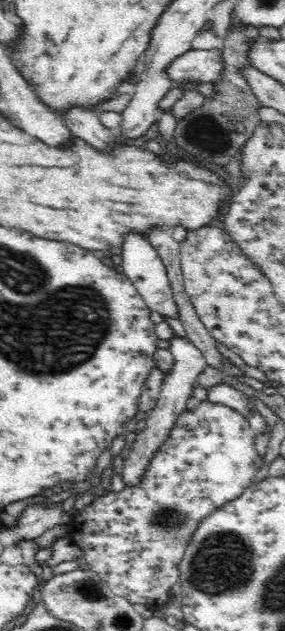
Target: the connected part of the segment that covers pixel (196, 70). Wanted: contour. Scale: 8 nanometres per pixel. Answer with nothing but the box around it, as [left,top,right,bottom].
[168,49,224,83]

